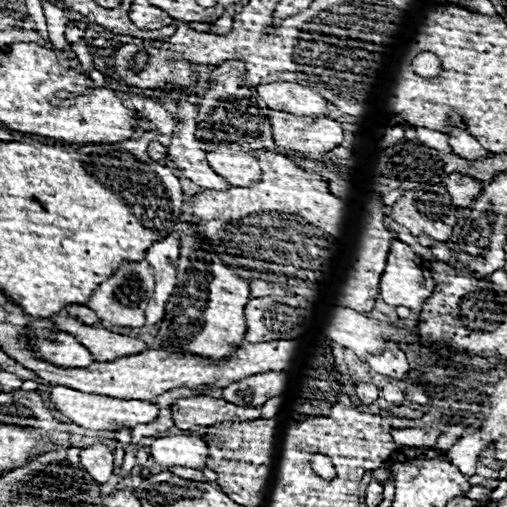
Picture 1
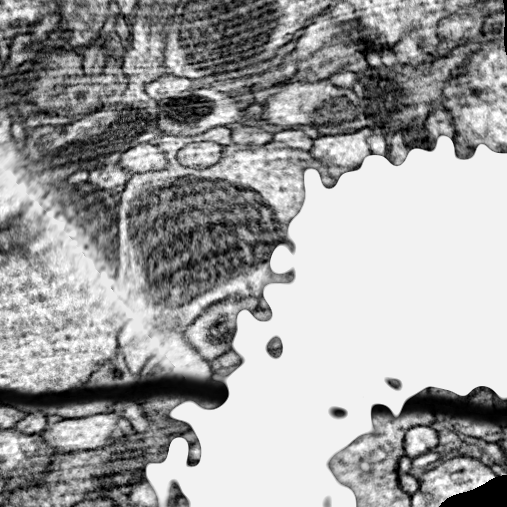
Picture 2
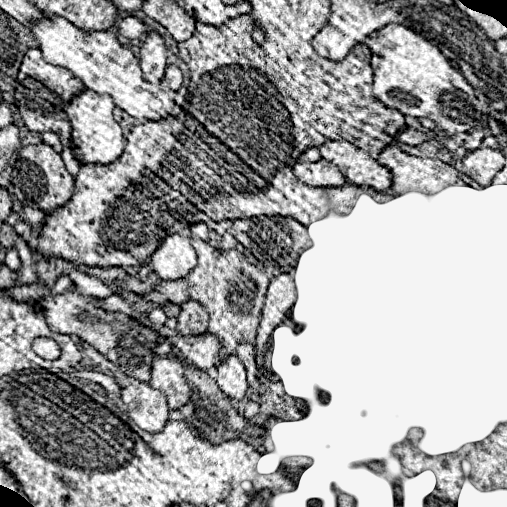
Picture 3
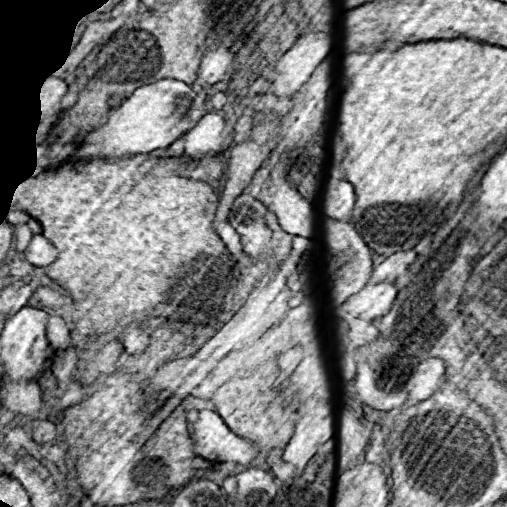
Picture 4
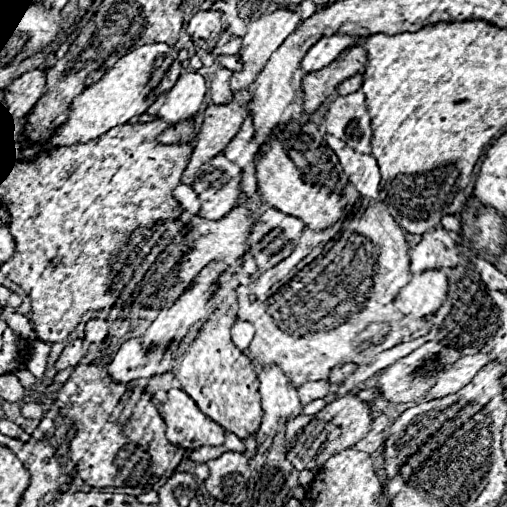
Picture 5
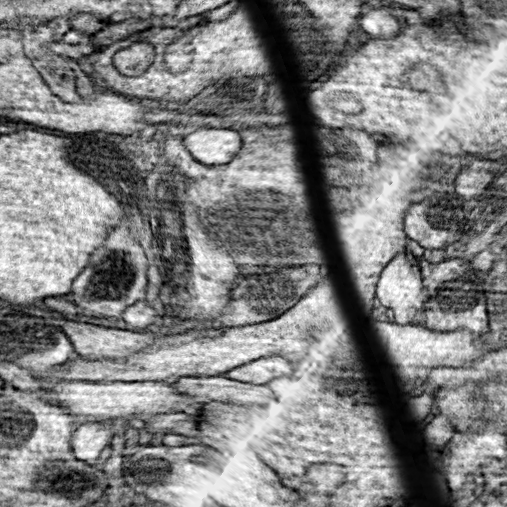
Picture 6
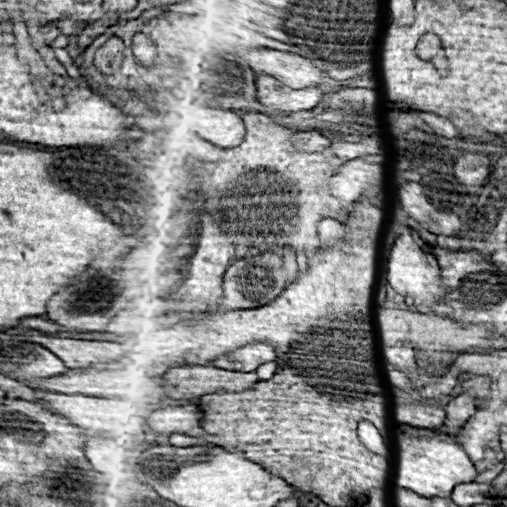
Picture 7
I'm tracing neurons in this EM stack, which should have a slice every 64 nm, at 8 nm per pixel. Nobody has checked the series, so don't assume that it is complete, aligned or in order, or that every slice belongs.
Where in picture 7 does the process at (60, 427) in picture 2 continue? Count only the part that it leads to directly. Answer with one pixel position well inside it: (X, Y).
(97, 415)

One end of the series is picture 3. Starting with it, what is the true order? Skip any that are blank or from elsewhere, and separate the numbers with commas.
3, 6, 7, 1, 5, 4, 2

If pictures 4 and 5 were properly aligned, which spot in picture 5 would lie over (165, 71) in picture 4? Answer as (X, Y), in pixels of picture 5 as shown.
(147, 36)

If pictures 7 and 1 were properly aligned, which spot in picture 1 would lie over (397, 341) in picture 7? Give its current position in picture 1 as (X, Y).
(391, 354)

